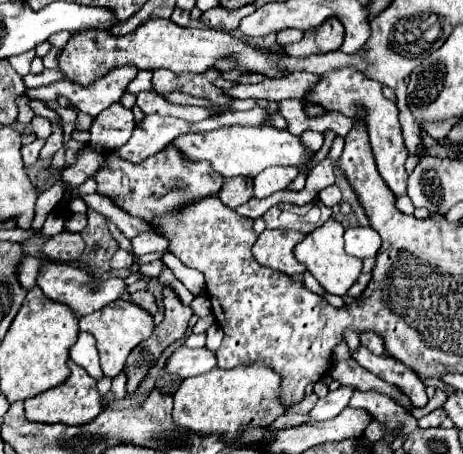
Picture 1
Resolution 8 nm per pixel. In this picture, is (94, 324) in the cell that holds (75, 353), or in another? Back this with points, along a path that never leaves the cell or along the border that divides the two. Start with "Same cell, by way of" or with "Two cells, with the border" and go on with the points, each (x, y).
Two cells, with the border (81, 332), (86, 332), (90, 335), (93, 335), (96, 345), (98, 347), (98, 353), (100, 355), (100, 365), (105, 376)

